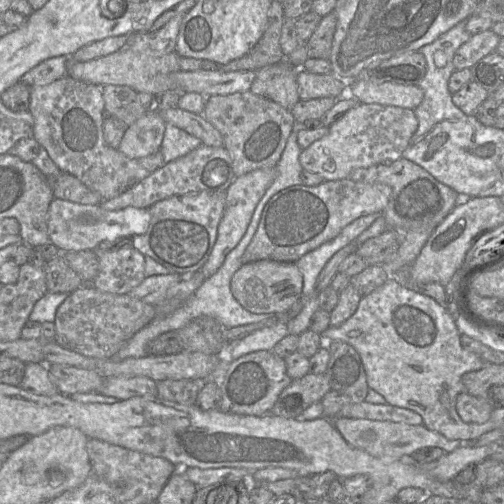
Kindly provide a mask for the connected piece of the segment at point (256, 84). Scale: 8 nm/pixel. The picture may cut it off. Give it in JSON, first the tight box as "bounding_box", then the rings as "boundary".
{"bounding_box":[250,60,300,110],"boundary":[[[285,60],[257,70],[250,91],[291,110],[300,97],[297,88],[297,68]]]}

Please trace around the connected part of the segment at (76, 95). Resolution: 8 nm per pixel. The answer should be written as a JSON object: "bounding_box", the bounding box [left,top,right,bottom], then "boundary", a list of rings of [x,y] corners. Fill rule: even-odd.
{"bounding_box":[30,75,164,201],"boundary":[[[69,75],[47,85],[30,87],[33,138],[47,151],[61,172],[73,175],[98,192],[103,201],[116,198],[164,165],[160,150],[146,157],[129,158],[107,145],[103,134],[104,107],[100,86]]]}

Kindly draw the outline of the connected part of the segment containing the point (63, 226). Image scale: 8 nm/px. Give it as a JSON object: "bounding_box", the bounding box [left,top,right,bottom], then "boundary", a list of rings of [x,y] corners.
{"bounding_box":[47,198,150,252],"boundary":[[[54,198],[47,215],[47,229],[51,243],[60,252],[94,250],[102,241],[115,242],[145,233],[150,223],[147,208],[127,207],[121,210],[106,210],[98,205],[83,205]]]}

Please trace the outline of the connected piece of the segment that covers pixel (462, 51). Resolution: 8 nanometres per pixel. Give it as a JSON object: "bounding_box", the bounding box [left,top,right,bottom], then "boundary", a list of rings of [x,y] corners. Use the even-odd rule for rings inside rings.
{"bounding_box":[454,29,500,70],"boundary":[[[491,29],[472,35],[454,54],[455,70],[471,68],[486,55],[495,52],[500,37]]]}

